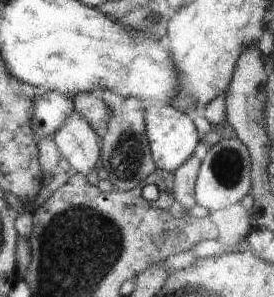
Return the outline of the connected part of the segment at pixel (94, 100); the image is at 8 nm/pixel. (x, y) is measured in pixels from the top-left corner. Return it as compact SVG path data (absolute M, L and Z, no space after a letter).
M78 93L72 97L74 109L94 128L100 139L106 135L111 115L98 93Z

